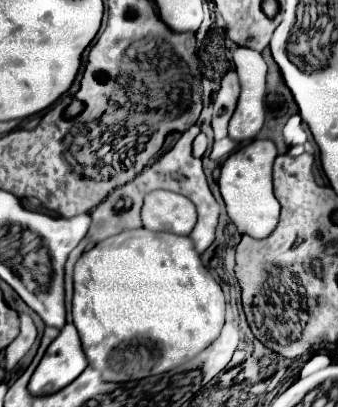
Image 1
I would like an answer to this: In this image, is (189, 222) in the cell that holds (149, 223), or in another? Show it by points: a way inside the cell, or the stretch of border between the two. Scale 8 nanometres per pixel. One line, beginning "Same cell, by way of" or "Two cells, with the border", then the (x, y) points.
Same cell, by way of (182, 213)

